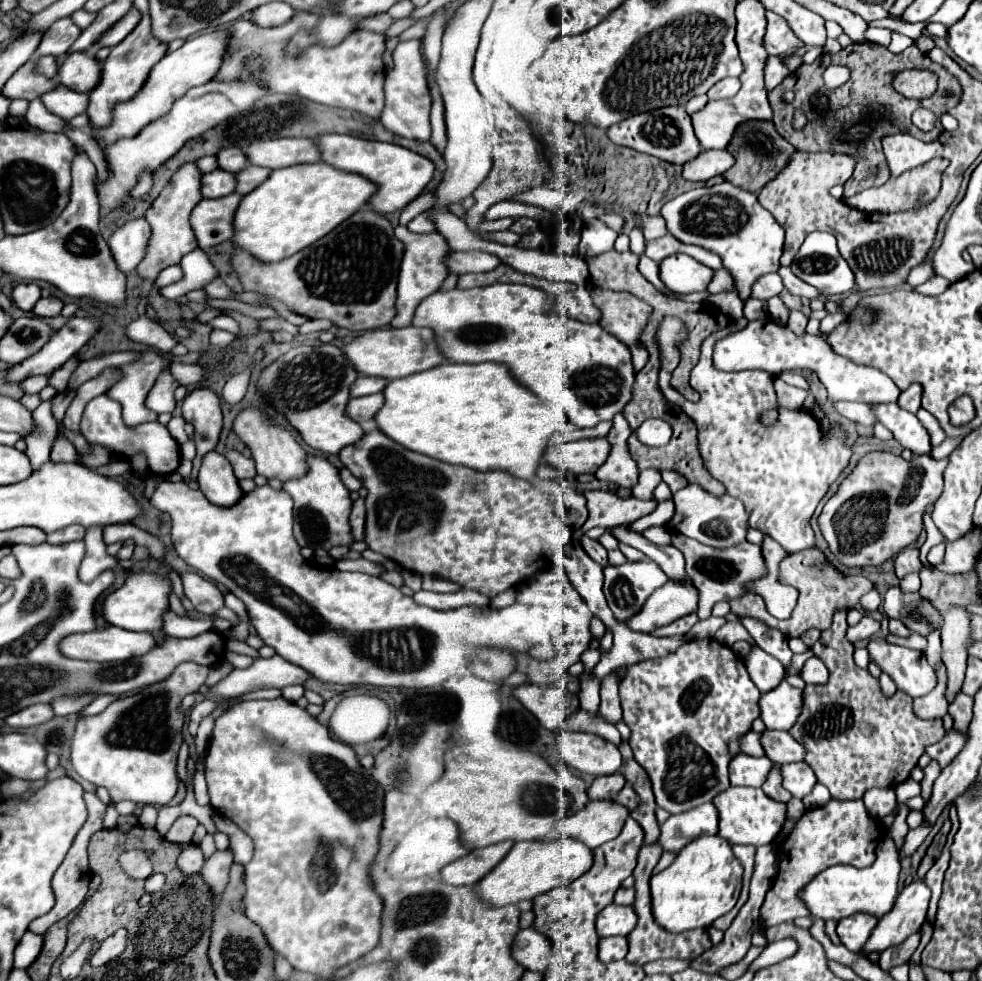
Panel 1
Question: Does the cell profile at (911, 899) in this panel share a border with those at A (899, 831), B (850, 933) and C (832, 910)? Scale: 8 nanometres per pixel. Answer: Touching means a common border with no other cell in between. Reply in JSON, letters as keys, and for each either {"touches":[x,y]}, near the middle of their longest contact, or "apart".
{"A":"apart","B":{"touches":[869,936]},"C":{"touches":[891,906]}}

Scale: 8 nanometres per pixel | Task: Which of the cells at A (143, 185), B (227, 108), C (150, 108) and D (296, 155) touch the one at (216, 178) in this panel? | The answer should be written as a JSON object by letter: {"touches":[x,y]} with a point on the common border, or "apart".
{"A":"apart","B":"apart","C":"apart","D":"apart"}

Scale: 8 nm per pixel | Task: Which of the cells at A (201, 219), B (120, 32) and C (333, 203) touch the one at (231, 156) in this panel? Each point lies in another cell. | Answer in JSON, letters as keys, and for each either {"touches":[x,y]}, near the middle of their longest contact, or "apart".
{"A":"apart","B":"apart","C":"apart"}

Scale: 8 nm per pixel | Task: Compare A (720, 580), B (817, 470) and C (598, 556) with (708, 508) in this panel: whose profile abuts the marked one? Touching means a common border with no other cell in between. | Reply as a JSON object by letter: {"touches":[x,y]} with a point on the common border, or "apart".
{"A":{"touches":[704,543]},"B":{"touches":[743,506]},"C":"apart"}

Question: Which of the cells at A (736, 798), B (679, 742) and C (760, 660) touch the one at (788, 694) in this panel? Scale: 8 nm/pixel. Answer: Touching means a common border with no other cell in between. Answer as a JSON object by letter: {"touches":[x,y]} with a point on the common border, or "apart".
{"A":"apart","B":{"touches":[758,706]},"C":{"touches":[773,688]}}

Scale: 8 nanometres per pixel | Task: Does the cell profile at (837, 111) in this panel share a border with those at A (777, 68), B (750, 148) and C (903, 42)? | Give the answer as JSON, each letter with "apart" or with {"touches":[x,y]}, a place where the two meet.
{"A":{"touches":[781,82]},"B":{"touches":[782,135]},"C":{"touches":[900,51]}}

